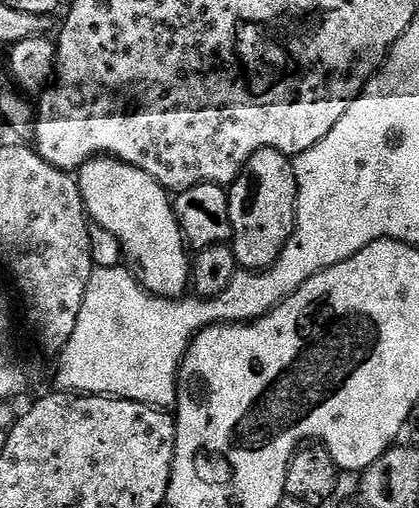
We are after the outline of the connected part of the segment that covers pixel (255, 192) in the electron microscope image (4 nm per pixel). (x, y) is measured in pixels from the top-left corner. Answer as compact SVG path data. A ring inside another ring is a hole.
M259 149L244 165L237 181L228 189L230 203L230 223L232 240L230 242L239 268L259 271L268 269L278 259L296 229L296 172L292 166L293 158L273 149Z

